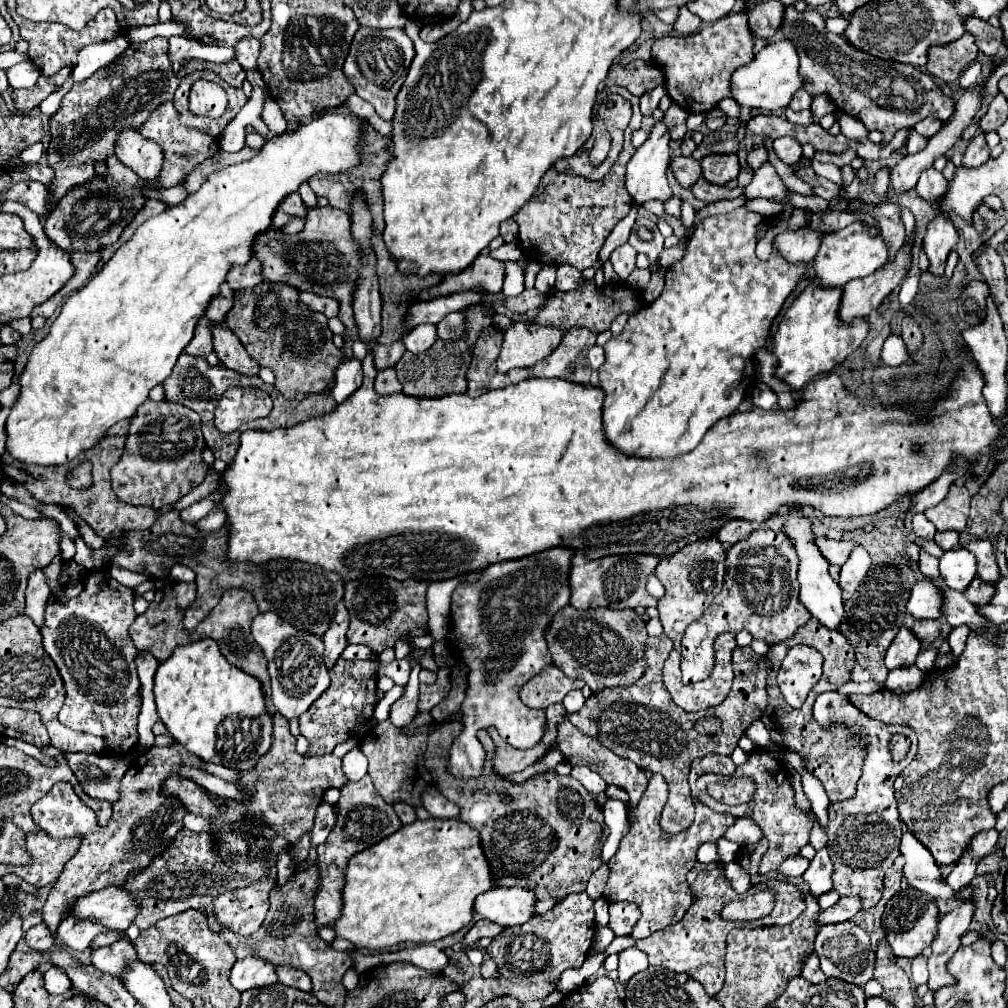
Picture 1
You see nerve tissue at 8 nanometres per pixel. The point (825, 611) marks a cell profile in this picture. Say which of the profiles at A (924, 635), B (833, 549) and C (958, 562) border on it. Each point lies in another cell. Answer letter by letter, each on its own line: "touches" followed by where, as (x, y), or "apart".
A: apart
B: touches (820, 552)
C: apart

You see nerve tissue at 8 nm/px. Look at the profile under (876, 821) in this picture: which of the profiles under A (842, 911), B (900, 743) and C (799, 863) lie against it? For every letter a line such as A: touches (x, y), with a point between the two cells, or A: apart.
A: touches (857, 898)
B: touches (890, 744)
C: apart

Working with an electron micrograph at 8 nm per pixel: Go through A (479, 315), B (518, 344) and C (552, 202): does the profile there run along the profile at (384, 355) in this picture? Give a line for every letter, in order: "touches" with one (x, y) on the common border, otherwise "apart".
A: touches (400, 358)
B: apart
C: apart

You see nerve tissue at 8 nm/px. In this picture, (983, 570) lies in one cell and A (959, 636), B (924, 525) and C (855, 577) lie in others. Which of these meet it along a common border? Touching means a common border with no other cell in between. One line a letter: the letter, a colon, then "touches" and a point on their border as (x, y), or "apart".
A: apart
B: apart
C: apart

